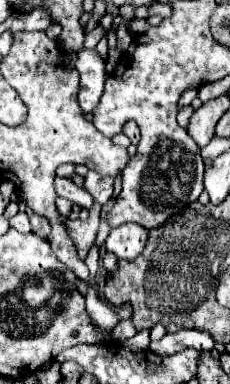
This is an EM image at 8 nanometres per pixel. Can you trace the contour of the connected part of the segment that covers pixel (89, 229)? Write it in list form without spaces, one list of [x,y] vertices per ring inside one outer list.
[[[94,203],[92,209],[90,209],[90,217],[88,221],[80,221],[80,219],[66,219],[66,227],[76,243],[76,249],[78,249],[78,255],[80,259],[86,259],[86,253],[88,249],[92,247],[94,239],[96,239],[96,233],[98,233],[98,223],[100,223],[100,211],[102,211],[102,205],[100,203]]]

